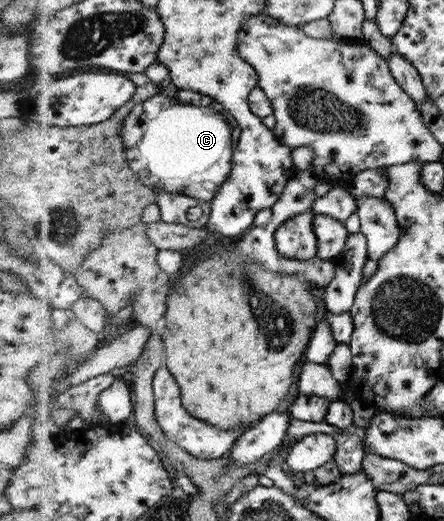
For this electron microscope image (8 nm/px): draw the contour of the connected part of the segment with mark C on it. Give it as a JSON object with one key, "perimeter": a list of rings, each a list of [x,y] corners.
{"perimeter":[[[162,93],[134,106],[124,119],[123,125],[124,144],[129,151],[132,166],[140,180],[154,190],[164,189],[164,192],[184,194],[212,202],[224,183],[228,183],[228,179],[232,177],[235,128],[215,108],[189,105],[182,102],[178,96],[169,97]]]}

